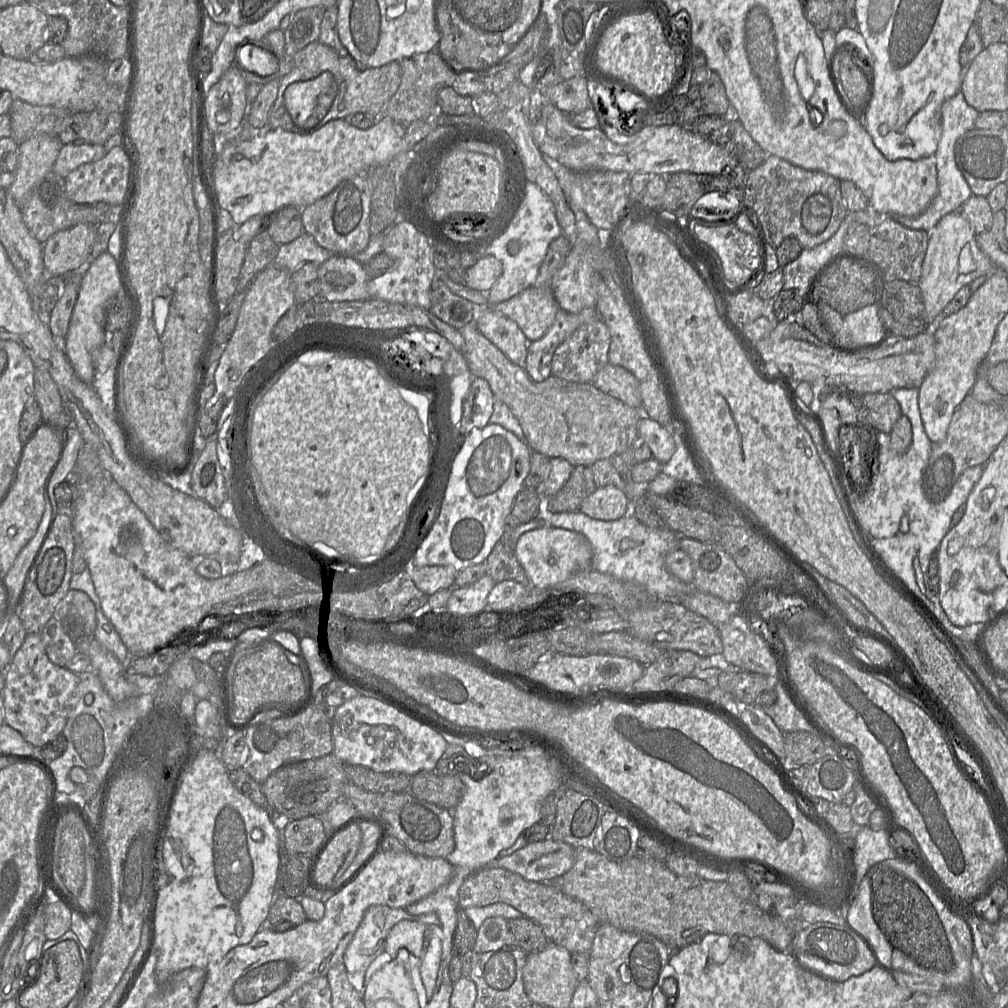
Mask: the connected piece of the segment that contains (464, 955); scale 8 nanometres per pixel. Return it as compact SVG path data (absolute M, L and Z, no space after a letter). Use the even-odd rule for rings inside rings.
M458 906L456 912L456 929L452 941L452 956L457 956L462 962L462 977L471 973L472 952L477 939L477 931L464 909Z

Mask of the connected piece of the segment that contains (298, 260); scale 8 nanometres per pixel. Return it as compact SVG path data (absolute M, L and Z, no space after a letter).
M305 231L292 242L279 245L273 265L294 273L307 262L321 265L334 255L335 253L320 246L316 239Z

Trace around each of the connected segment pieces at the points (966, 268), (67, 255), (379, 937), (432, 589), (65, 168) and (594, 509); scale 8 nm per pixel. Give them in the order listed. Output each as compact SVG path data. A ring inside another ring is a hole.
M961 211L946 214L928 233L928 249L918 285L932 326L941 319L945 307L961 288L970 285L980 276L992 273L998 267L980 249L976 233Z
M78 224L53 234L42 248L44 268L50 277L67 275L80 267L90 255L96 226Z
M375 905L368 908L349 943L342 963L347 973L363 972L383 952L391 928L401 920L414 920L406 909Z
M415 566L412 580L420 591L430 596L444 588L452 588L456 575L452 566Z
M90 143L66 144L61 147L52 171L65 178L79 166L98 161L104 156L104 145Z
M608 485L598 487L581 504L580 512L599 520L616 520L623 517L629 509L630 500L625 492Z

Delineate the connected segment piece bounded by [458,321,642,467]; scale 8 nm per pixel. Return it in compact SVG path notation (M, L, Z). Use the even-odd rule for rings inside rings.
M473 321L458 329L465 340L464 357L474 377L485 379L494 397L504 402L519 421L530 448L550 458L564 458L571 465L591 466L596 461L625 453L639 436L640 409L633 408L609 396L592 383L576 383L551 375L543 382L535 382L524 367L512 363L493 345Z

